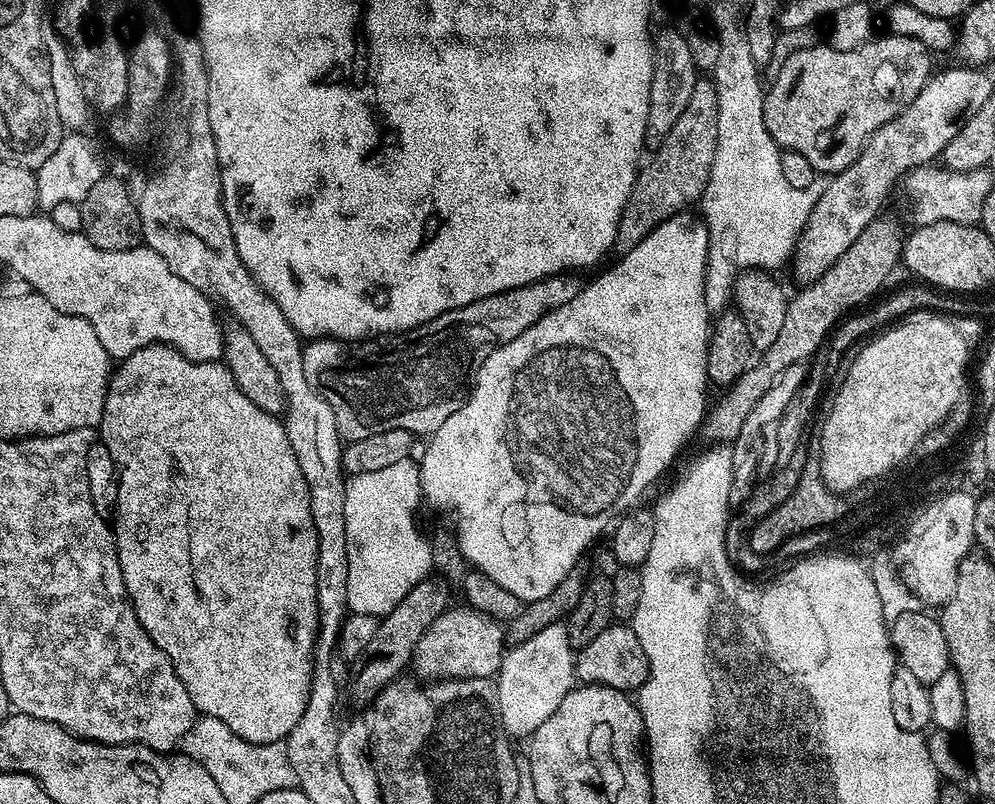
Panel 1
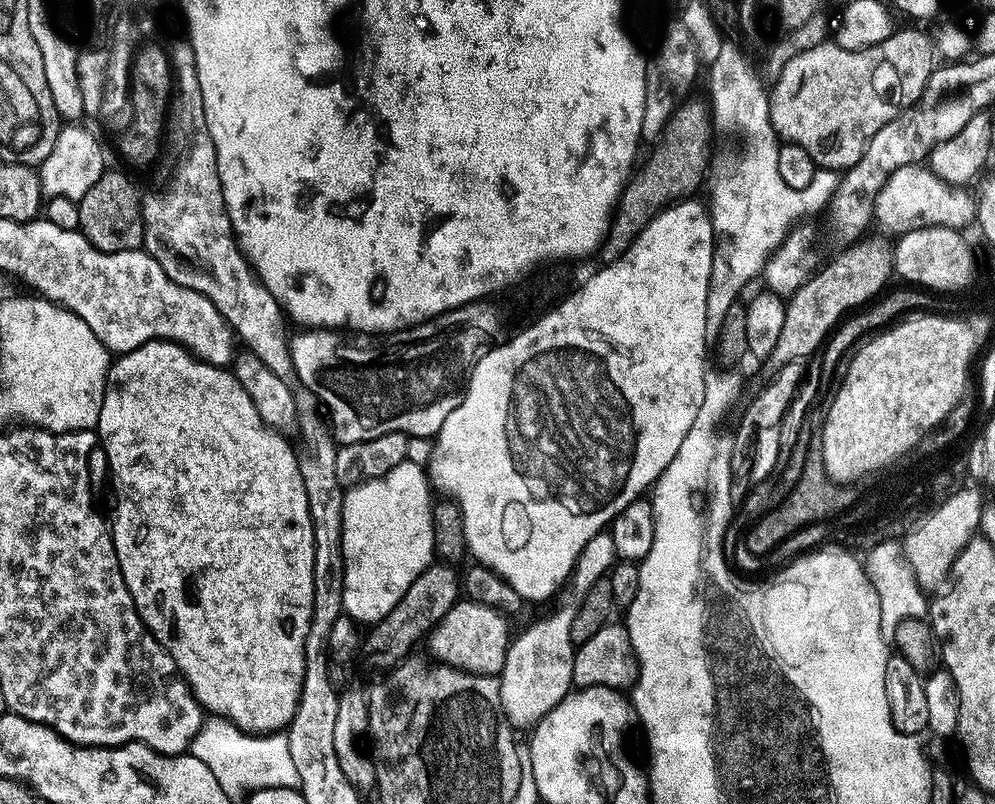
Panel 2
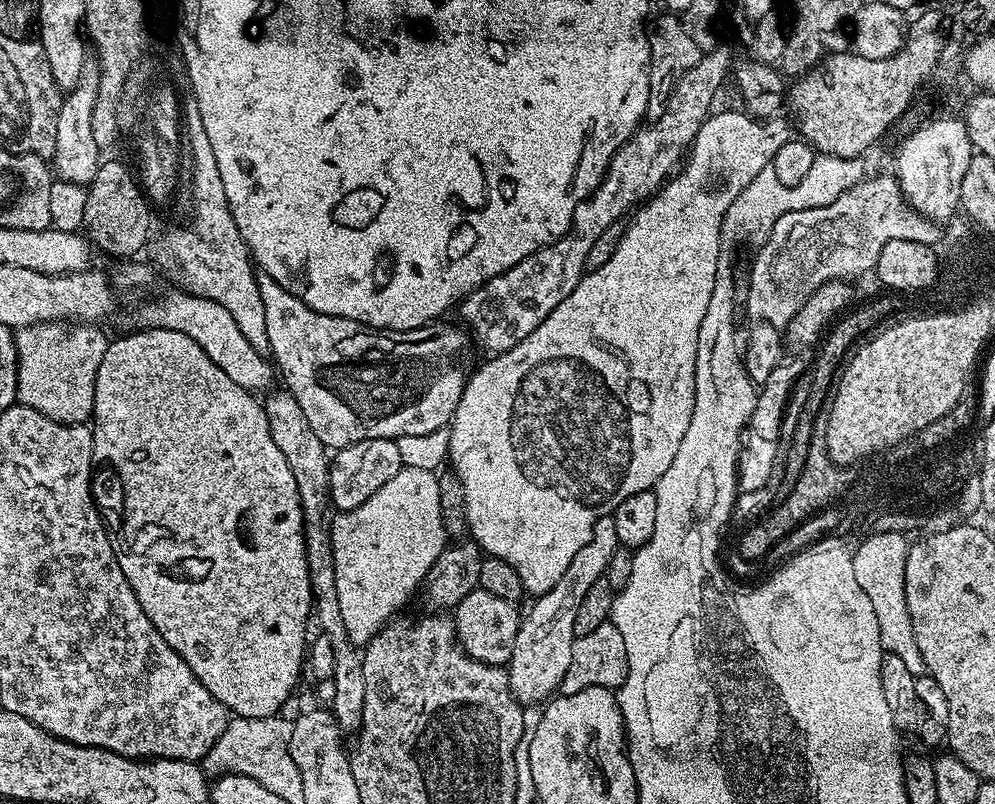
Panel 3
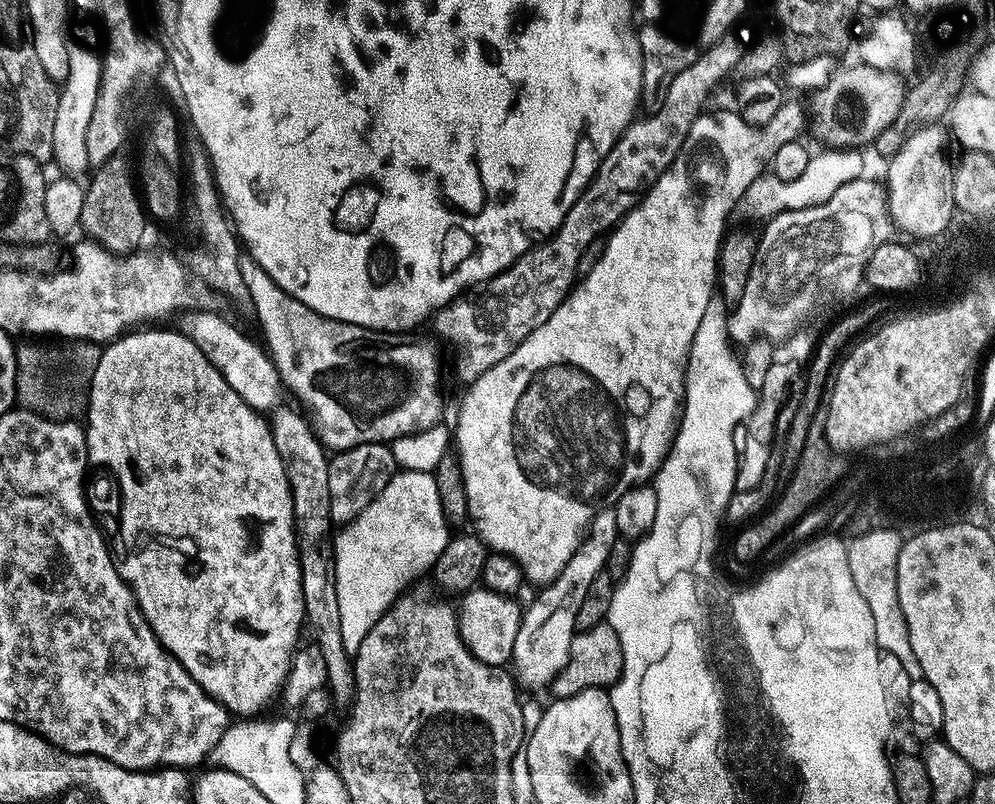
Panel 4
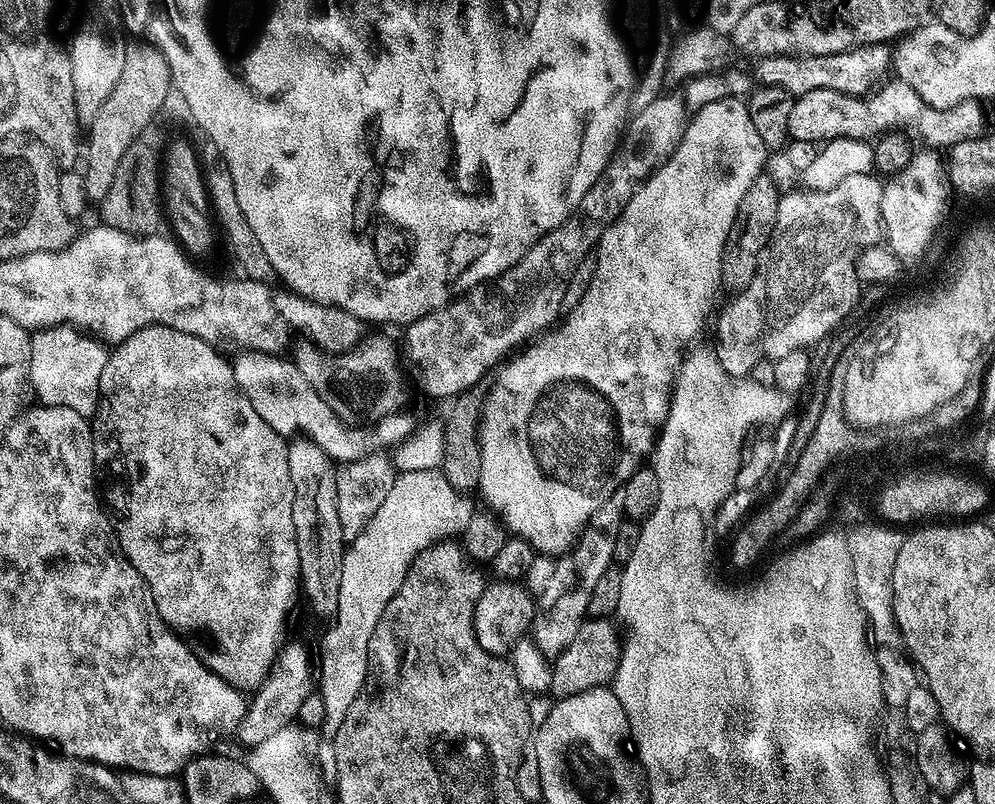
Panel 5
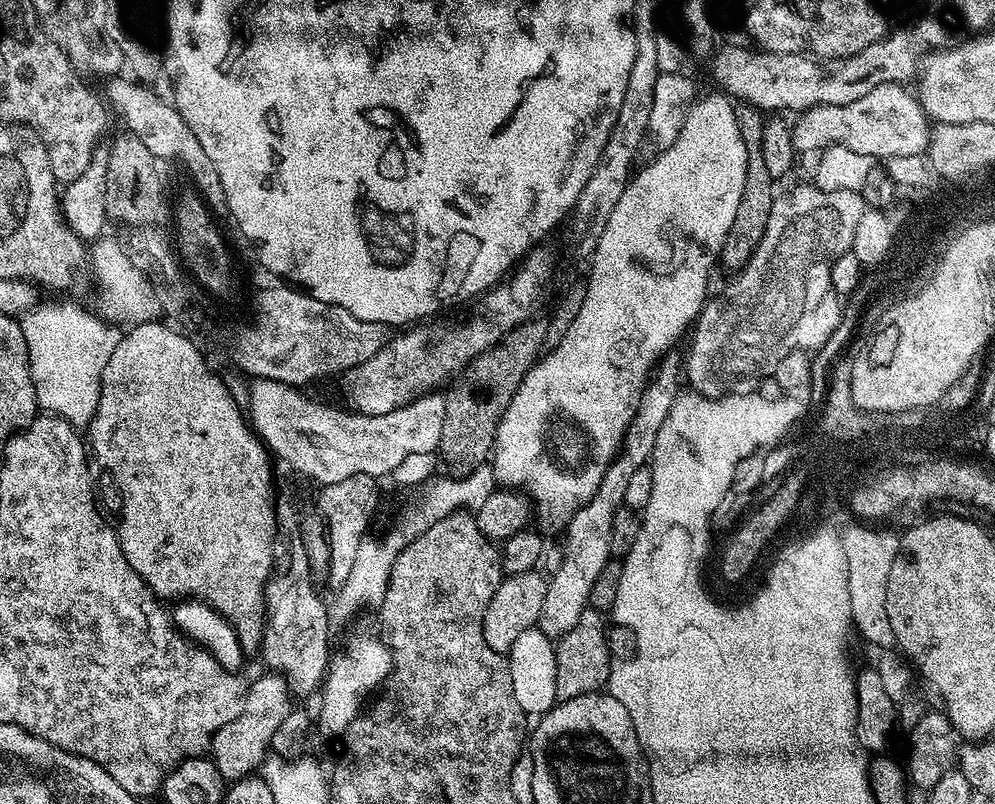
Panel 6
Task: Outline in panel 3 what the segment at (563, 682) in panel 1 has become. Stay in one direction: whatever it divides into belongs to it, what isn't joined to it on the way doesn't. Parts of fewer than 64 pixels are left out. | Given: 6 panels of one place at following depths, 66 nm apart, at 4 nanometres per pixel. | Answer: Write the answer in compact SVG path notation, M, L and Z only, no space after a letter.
M603 516L594 526L590 542L574 554L574 562L558 578L558 586L549 592L535 597L532 609L520 621L520 629L514 642L512 658L507 665L508 681L521 705L539 705L547 701L559 689L562 678L566 674L566 666L570 666L570 650L574 639L574 614L578 614L578 606L582 606L582 598L586 598L586 590L599 576L605 575L610 558L618 547L618 534L614 534L614 522L611 516Z

